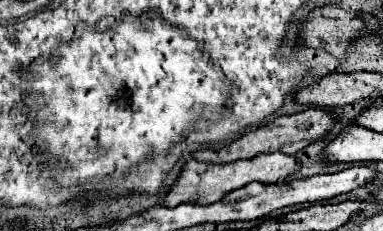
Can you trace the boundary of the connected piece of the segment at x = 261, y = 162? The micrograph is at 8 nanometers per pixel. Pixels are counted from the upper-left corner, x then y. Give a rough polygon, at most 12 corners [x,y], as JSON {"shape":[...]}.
{"shape":[[281,152],[253,160],[187,160],[159,206],[213,204],[249,182],[275,184],[297,170]]}

